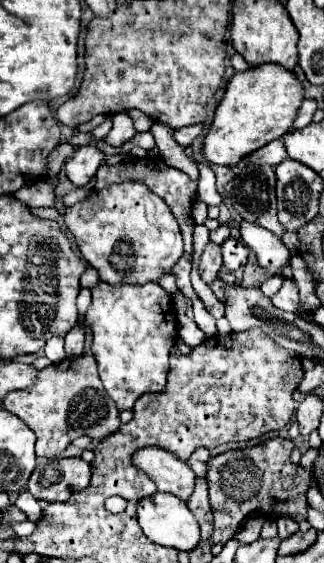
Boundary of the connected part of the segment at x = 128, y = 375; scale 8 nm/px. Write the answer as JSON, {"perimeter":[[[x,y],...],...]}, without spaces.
{"perimeter":[[[100,281],[92,291],[92,303],[86,313],[86,325],[92,329],[92,353],[98,361],[98,371],[102,385],[110,399],[116,403],[118,411],[126,411],[134,407],[134,401],[144,395],[144,393],[154,393],[162,391],[166,383],[166,373],[168,373],[168,353],[174,347],[174,341],[178,337],[178,327],[176,327],[176,313],[172,305],[172,297],[158,285],[158,283],[146,283],[142,287],[132,287],[132,285],[108,285]]]}

